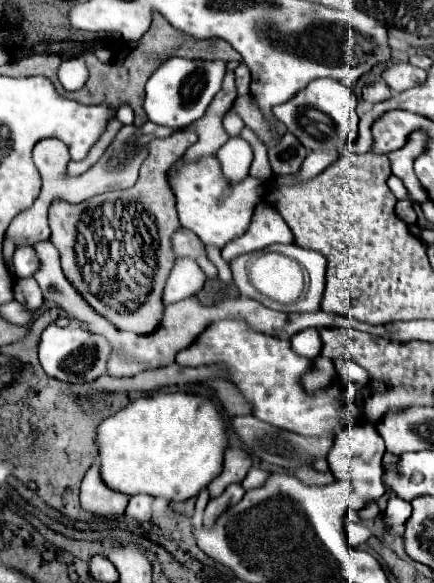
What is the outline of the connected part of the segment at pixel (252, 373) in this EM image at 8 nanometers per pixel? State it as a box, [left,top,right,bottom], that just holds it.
[177,318,357,436]

